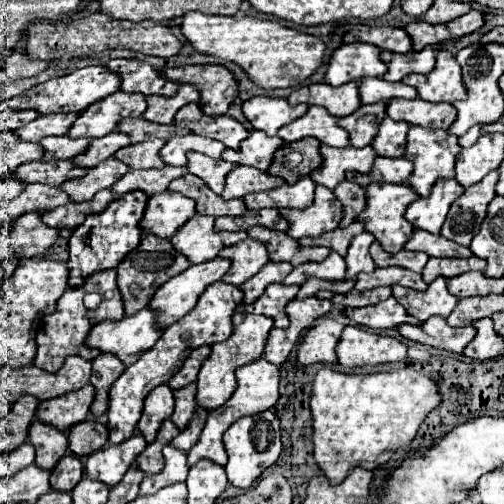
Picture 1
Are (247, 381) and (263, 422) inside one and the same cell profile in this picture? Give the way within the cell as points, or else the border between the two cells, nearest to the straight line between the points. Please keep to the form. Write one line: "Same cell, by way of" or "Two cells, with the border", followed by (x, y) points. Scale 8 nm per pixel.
Two cells, with the border (225, 466), (227, 465), (227, 451), (223, 444), (224, 433), (242, 417), (258, 415), (258, 413), (273, 410)

